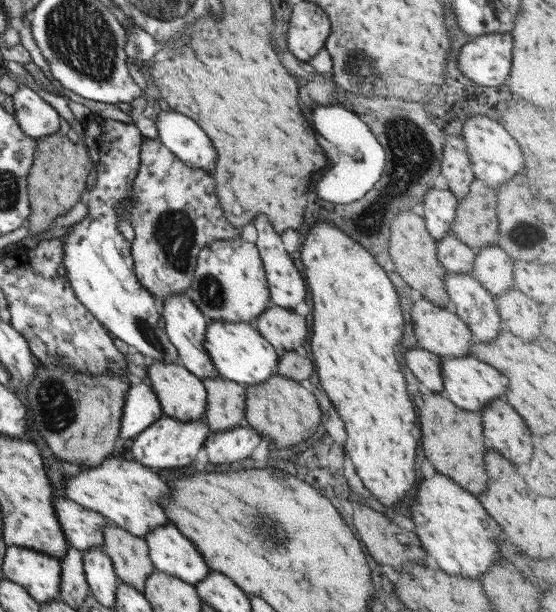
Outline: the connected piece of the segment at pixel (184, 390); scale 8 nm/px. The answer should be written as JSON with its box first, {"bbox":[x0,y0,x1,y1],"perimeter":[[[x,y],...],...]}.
{"bbox":[146,361,205,420],"perimeter":[[[147,361],[146,376],[164,414],[187,420],[204,420],[205,388],[183,365]]]}

